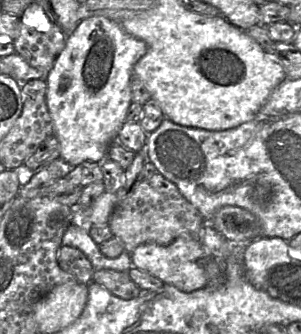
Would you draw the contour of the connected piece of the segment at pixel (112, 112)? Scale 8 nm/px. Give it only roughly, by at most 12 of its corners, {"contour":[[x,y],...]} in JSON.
{"contour":[[78,23],[45,79],[60,158],[102,162],[147,44]]}

